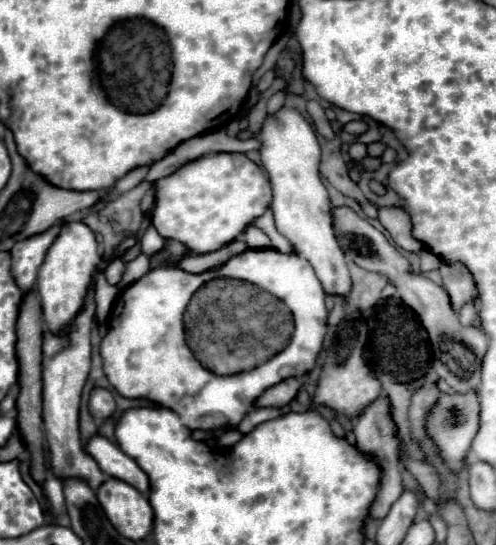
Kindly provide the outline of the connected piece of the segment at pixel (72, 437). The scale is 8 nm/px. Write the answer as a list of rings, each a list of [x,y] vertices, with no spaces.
[[[91,282],[89,292],[85,296],[85,304],[69,324],[67,332],[43,334],[43,424],[45,424],[45,438],[51,450],[53,474],[59,478],[71,478],[71,476],[85,478],[89,486],[97,490],[109,476],[101,472],[97,462],[81,448],[81,440],[79,440],[79,402],[81,402],[81,390],[85,386],[91,368],[89,332],[95,316],[93,296],[95,290]]]

